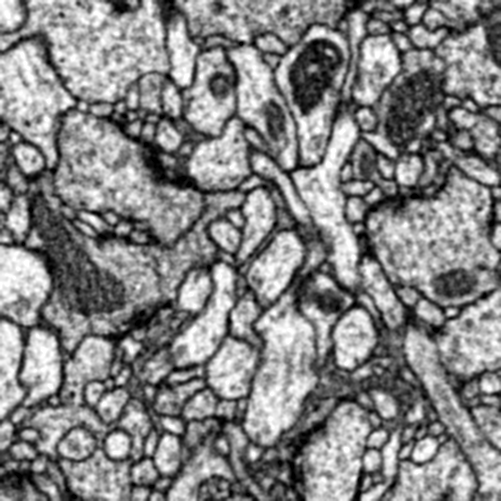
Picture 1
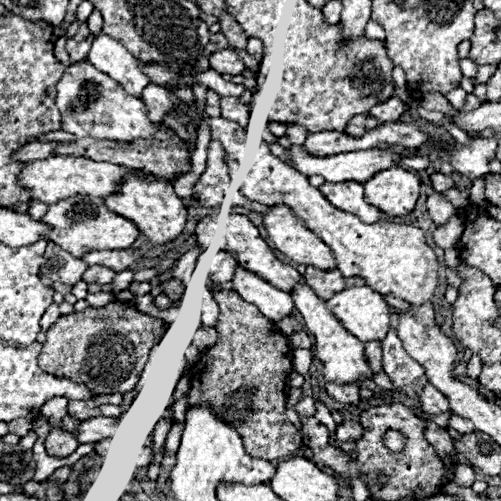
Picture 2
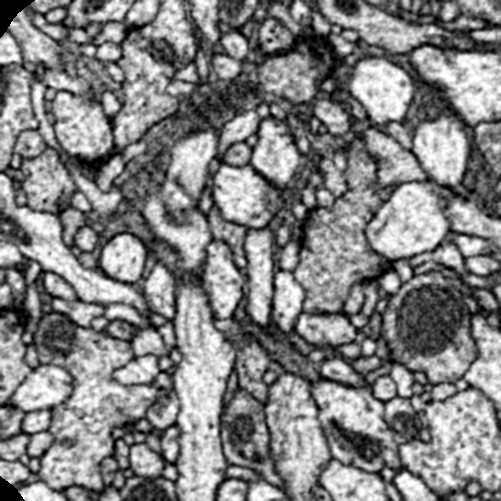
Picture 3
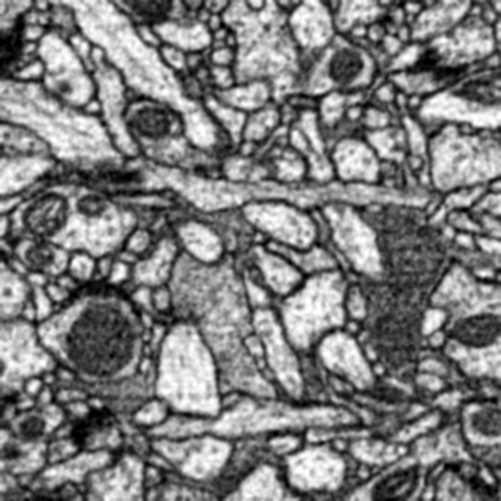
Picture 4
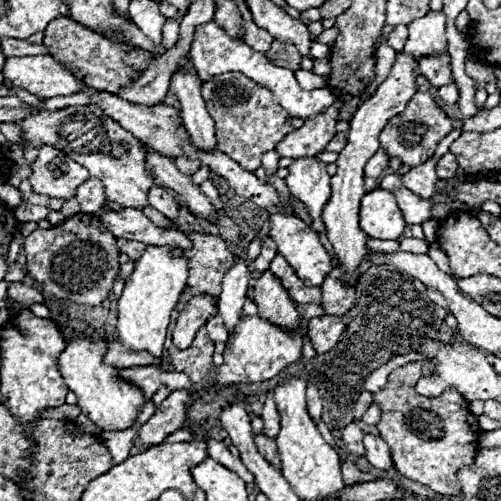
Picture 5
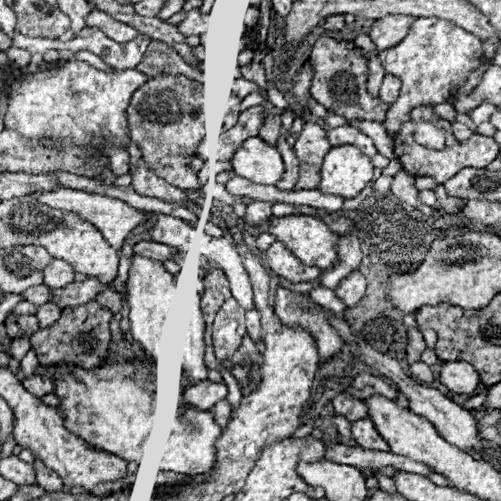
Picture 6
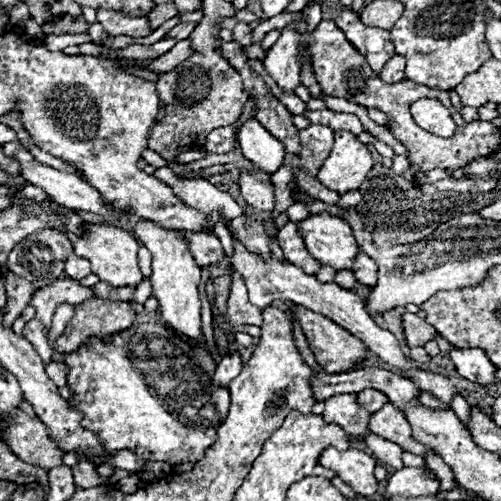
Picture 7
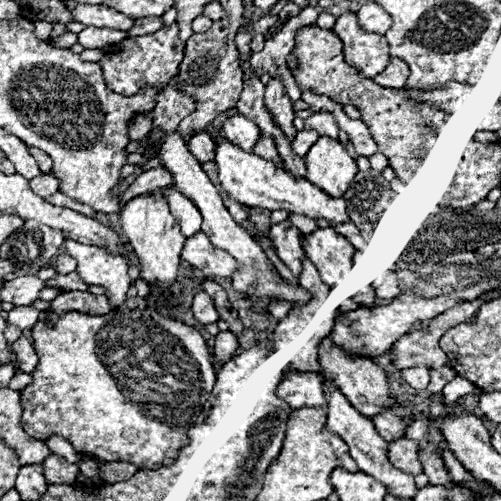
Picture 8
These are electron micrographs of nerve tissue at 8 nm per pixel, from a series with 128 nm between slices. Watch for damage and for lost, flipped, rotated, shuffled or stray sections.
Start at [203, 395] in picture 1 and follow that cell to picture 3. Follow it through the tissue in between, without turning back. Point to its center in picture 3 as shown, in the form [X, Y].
[238, 128]

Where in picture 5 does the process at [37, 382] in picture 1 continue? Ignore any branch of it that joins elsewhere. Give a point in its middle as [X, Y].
[226, 493]

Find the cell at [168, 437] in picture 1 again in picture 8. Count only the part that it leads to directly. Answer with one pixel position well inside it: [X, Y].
[498, 408]

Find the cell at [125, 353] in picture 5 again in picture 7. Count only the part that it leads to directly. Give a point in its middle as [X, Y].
[229, 368]

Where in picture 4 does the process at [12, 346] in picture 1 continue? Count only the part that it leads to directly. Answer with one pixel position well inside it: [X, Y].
[203, 459]

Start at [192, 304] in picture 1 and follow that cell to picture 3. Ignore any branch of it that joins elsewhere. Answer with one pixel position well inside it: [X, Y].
[288, 295]

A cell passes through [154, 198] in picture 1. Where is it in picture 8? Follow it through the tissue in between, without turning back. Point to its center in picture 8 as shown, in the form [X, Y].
[69, 302]

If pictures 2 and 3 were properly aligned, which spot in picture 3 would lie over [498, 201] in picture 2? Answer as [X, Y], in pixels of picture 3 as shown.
[53, 180]

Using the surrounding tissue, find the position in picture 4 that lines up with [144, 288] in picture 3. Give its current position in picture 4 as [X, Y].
[319, 154]

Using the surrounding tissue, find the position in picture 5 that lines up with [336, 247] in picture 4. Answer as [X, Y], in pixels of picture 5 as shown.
[329, 284]

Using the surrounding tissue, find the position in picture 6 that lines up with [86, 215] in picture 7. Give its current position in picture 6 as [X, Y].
[64, 221]

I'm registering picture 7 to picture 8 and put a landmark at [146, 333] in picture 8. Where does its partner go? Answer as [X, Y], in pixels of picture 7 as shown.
[166, 338]

